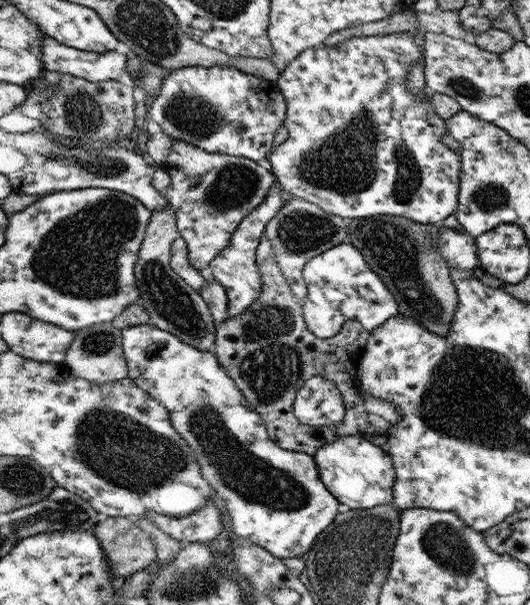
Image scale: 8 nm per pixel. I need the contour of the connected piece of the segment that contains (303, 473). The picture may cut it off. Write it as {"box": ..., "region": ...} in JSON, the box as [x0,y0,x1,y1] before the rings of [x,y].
{"box":[122,324,340,561],"region":[[[151,324],[122,330],[122,347],[129,364],[128,377],[167,407],[173,426],[194,451],[203,477],[225,501],[231,516],[233,535],[265,548],[281,561],[295,557],[305,559],[318,541],[319,534],[333,525],[339,515],[337,507],[340,504],[337,496],[322,482],[314,456],[301,451],[287,451],[271,439],[266,425],[261,421],[262,417],[211,352],[201,351],[177,335]]]}

